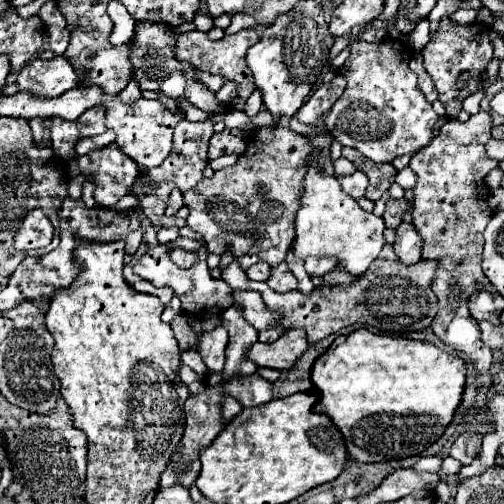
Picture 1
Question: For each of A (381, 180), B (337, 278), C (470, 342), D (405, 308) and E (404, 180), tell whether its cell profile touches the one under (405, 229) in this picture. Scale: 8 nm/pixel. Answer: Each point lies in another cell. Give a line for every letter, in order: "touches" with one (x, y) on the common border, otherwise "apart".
A: apart
B: apart
C: touches (420, 238)
D: touches (400, 259)
E: apart

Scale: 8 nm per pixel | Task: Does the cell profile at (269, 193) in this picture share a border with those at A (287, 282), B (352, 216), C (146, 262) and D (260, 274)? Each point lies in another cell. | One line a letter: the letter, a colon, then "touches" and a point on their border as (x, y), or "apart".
A: touches (277, 264)
B: touches (301, 195)
C: touches (206, 246)
D: touches (265, 262)

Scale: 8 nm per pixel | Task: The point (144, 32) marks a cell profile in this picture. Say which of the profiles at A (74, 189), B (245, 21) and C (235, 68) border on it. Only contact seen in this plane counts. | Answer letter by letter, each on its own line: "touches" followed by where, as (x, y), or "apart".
A: apart
B: apart
C: touches (180, 59)

